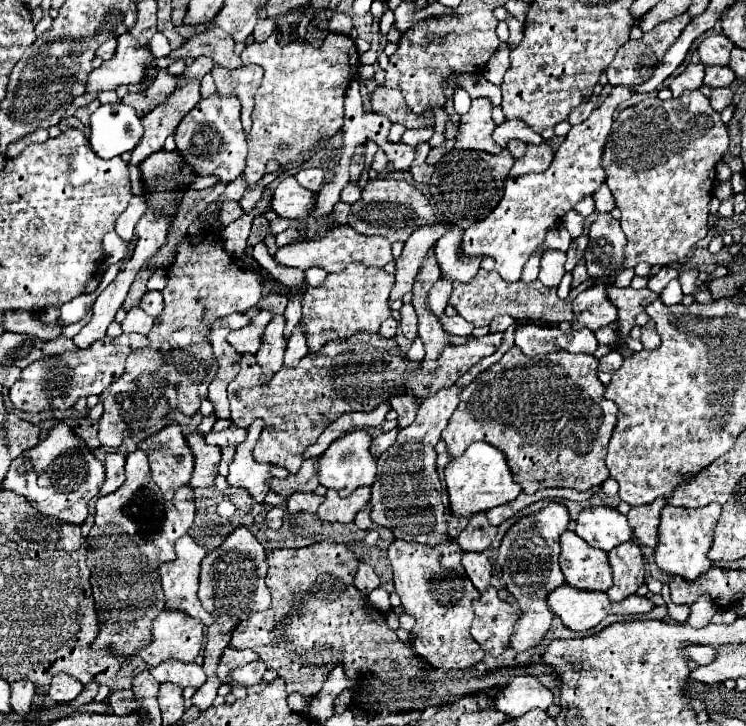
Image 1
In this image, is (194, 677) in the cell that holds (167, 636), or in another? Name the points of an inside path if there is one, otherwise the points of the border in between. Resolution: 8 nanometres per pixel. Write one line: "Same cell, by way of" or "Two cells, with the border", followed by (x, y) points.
Two cells, with the border (150, 669), (157, 667), (158, 665), (160, 665), (160, 663), (163, 663), (168, 659), (177, 659), (178, 661), (182, 661), (182, 663), (194, 662)

